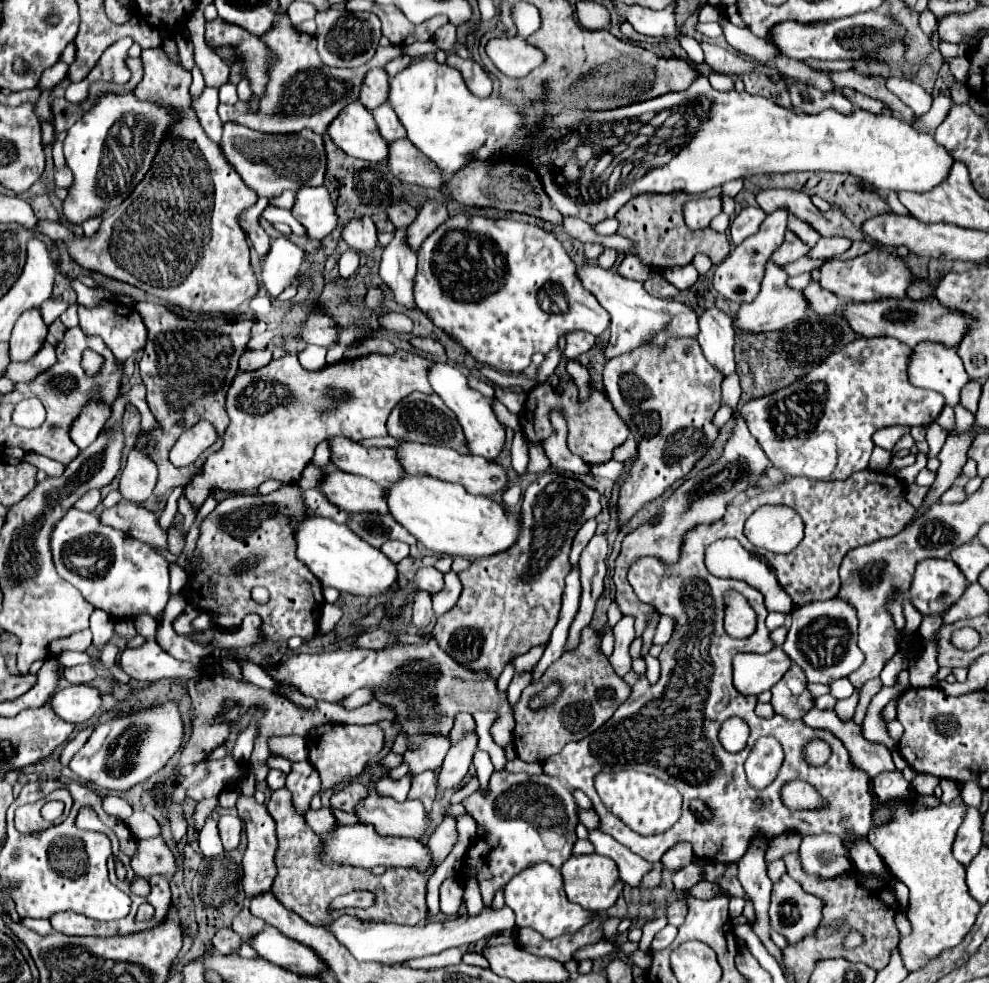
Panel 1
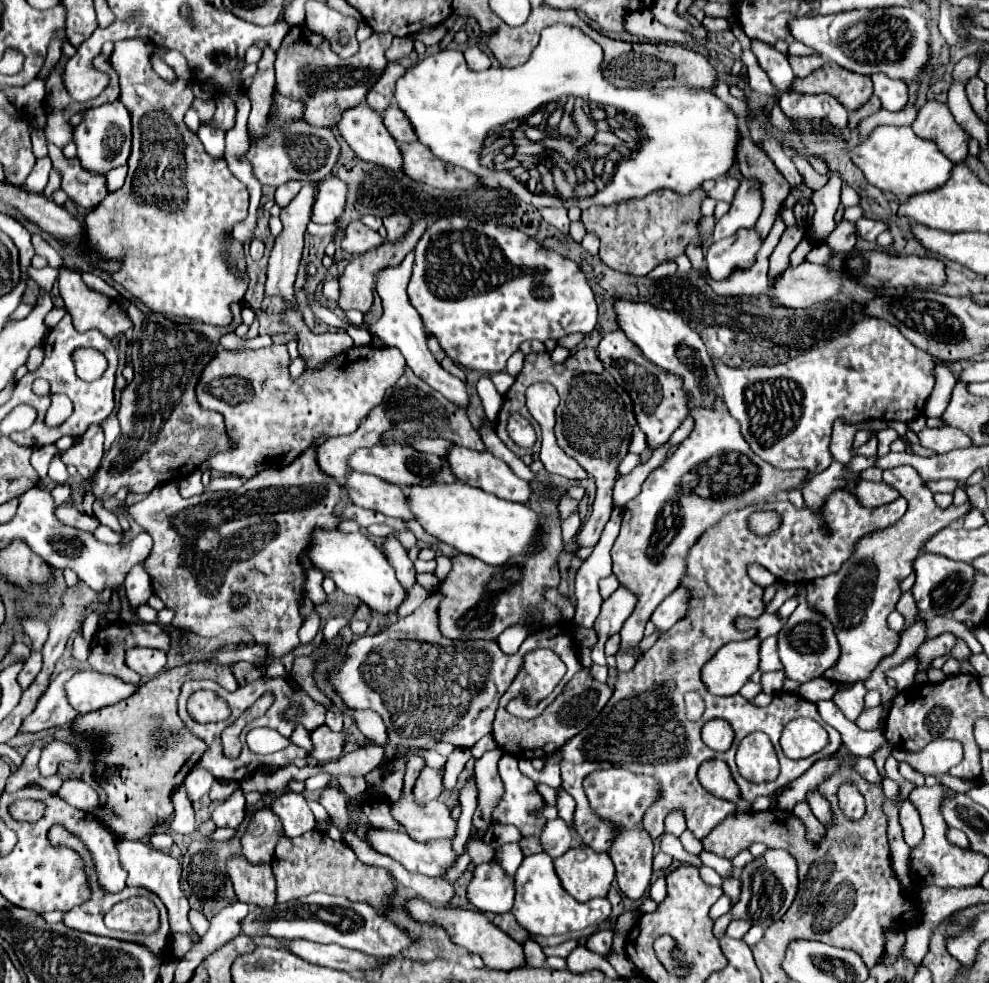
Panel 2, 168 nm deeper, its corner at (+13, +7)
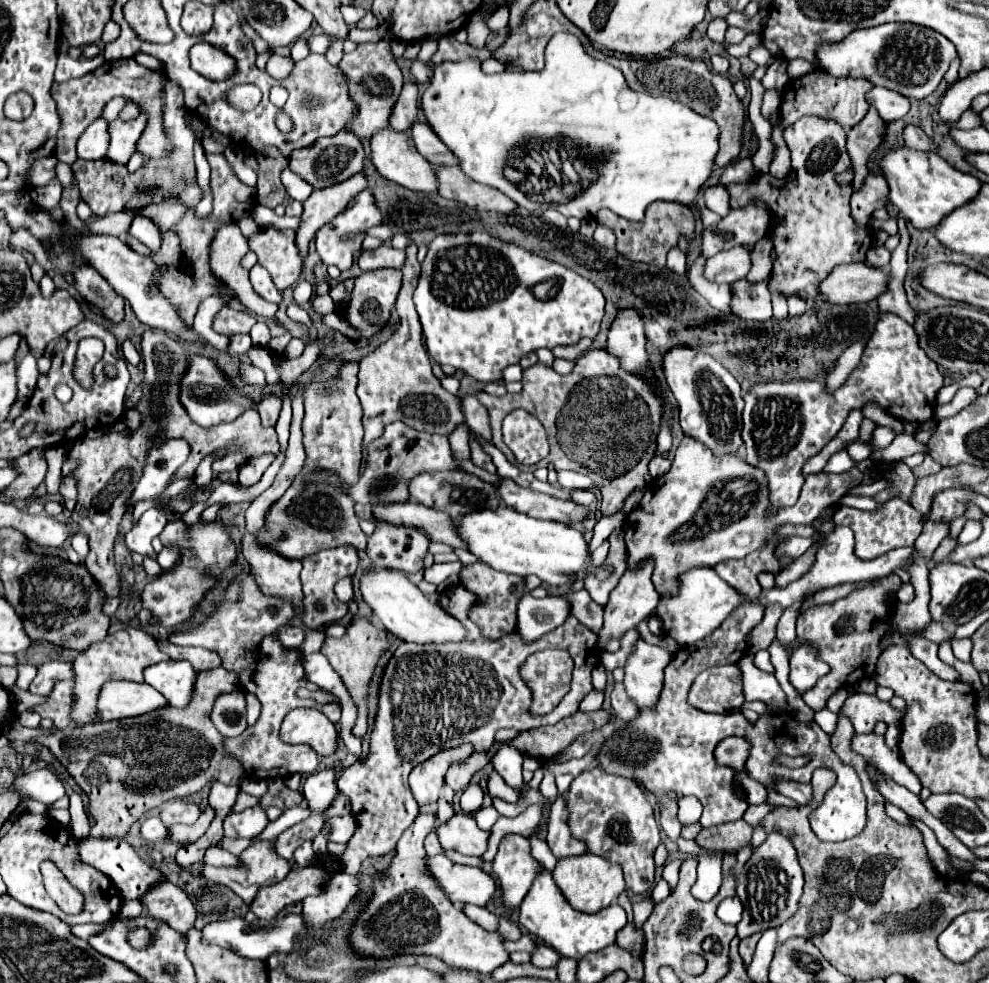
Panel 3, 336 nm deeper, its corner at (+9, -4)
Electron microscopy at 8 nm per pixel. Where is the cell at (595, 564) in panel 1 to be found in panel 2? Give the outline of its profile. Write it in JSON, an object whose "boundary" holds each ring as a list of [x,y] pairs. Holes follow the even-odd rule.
{"boundary":[[[590,348],[578,350],[562,364],[552,362],[548,352],[532,352],[524,358],[524,368],[516,376],[516,382],[512,384],[512,388],[504,394],[504,404],[498,412],[498,426],[496,426],[498,438],[518,456],[534,455],[540,452],[541,428],[528,412],[525,393],[530,384],[542,382],[542,380],[550,382],[560,394],[560,404],[556,410],[556,428],[554,428],[558,446],[596,480],[596,500],[592,504],[592,516],[588,518],[582,532],[578,534],[578,546],[596,546],[606,522],[610,520],[612,488],[618,478],[618,466],[622,458],[628,454],[632,432],[636,428],[636,418],[632,416],[632,400],[630,400],[630,394],[622,386],[616,386],[616,380],[604,370],[596,350],[590,350]],[[580,374],[582,374],[582,386],[580,386]],[[512,412],[522,412],[522,416],[528,418],[533,425],[537,440],[531,449],[520,448],[508,438],[507,419]]]}

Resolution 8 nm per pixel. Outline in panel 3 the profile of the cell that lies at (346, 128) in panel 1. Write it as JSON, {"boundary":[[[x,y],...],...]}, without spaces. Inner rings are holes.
{"boundary":[[[390,127],[382,129],[380,133],[374,133],[370,137],[370,151],[372,151],[372,163],[384,179],[394,181],[410,191],[426,191],[426,193],[436,191],[434,169],[424,157],[420,157],[420,153],[416,153],[416,147],[412,145],[412,139],[408,137],[408,133],[394,131]]]}

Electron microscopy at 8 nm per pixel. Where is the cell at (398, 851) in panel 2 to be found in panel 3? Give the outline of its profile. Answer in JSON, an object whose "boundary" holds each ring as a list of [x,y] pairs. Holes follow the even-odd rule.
{"boundary":[[[446,855],[426,857],[426,867],[452,903],[474,903],[482,907],[496,891],[496,883],[488,873],[478,867],[454,863]]]}

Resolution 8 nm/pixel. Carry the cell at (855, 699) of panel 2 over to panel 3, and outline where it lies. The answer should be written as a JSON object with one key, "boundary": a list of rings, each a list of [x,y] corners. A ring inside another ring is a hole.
{"boundary":[[[852,693],[840,709],[840,715],[850,719],[858,735],[870,733],[878,721],[884,721],[886,725],[890,725],[898,721],[904,713],[906,713],[906,707],[894,709],[888,701],[880,701],[876,695],[864,695],[864,693]]]}

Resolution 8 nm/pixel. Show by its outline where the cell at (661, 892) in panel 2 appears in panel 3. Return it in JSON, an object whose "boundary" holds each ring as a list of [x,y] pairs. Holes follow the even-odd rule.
{"boundary":[[[672,861],[664,867],[664,873],[662,873],[662,879],[668,883],[670,887],[670,893],[676,889],[676,883],[678,883],[678,867],[682,865],[682,861]]]}

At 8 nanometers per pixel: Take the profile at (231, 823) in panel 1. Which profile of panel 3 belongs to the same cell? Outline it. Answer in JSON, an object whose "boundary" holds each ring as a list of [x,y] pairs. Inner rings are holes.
{"boundary":[[[260,805],[244,809],[240,813],[230,813],[224,819],[224,835],[226,837],[244,837],[252,839],[264,831],[268,825],[268,817]]]}

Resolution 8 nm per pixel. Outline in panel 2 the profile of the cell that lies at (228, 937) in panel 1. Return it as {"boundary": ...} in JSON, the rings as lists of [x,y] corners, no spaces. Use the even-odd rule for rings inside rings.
{"boundary":[[[190,910],[188,920],[190,920],[190,926],[194,928],[194,932],[196,932],[198,936],[202,936],[202,934],[208,930],[208,926],[210,926],[210,922],[208,922],[208,920],[204,918],[204,914],[198,912],[198,910]]]}

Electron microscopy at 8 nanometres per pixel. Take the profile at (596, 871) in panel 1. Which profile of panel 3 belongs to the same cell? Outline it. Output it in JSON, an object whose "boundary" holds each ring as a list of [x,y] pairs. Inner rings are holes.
{"boundary":[[[586,853],[580,857],[564,857],[558,859],[556,869],[554,869],[554,881],[568,899],[568,903],[584,913],[596,913],[604,907],[608,907],[616,897],[626,889],[624,879],[622,879],[622,869],[598,855]]]}

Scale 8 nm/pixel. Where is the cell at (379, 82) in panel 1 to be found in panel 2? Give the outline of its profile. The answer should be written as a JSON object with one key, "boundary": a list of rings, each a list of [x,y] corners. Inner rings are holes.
{"boundary":[[[390,62],[386,66],[386,72],[380,76],[380,80],[372,86],[372,90],[368,92],[368,106],[376,112],[384,112],[392,100],[394,100],[394,86],[396,86],[396,78],[400,78],[406,72],[406,68],[402,68],[400,64]]]}

